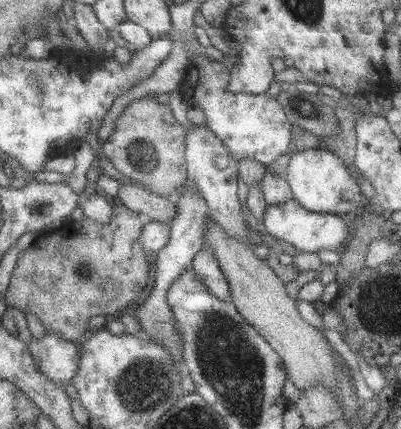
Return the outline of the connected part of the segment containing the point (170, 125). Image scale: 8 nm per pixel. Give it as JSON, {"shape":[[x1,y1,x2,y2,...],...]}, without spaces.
{"shape":[[150,96,136,100,124,110,124,114,116,121,115,132,104,145,104,153,124,176,136,180,138,184,160,196,176,199,178,188,182,188,184,184,190,184,188,160,186,160,188,130,177,119,170,103,160,104,155,99,156,96]]}

